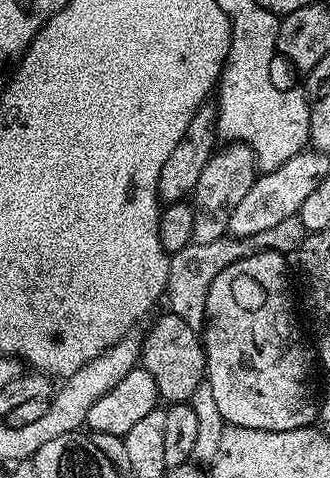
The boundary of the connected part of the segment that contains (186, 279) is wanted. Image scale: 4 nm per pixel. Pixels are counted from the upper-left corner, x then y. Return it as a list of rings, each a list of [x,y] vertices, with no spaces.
[[[296,215],[289,217],[260,234],[249,235],[248,237],[234,237],[228,235],[222,237],[220,241],[213,243],[192,243],[181,247],[181,251],[170,254],[169,279],[167,280],[167,292],[165,301],[168,301],[170,312],[175,313],[189,327],[196,331],[204,328],[207,320],[207,296],[209,287],[225,267],[229,267],[237,259],[247,257],[251,253],[258,253],[261,249],[273,249],[277,253],[291,255],[303,244],[303,239],[308,234],[306,227],[301,223],[301,219]]]

